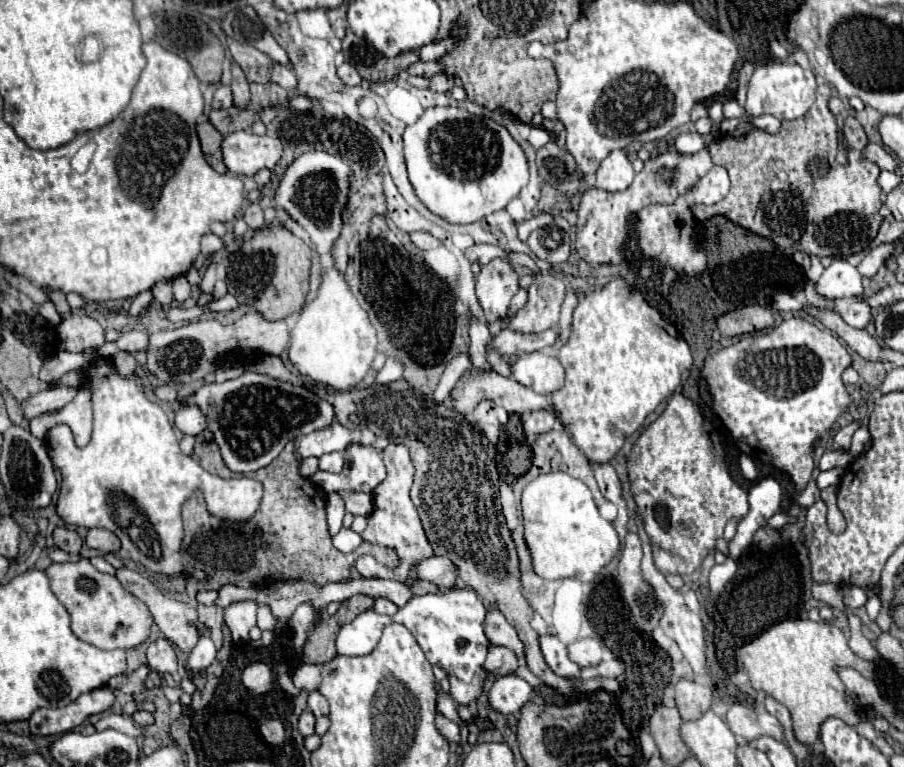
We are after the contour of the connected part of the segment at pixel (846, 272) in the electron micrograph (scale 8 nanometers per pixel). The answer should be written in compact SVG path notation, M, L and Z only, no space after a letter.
M834 258L816 282L816 292L826 300L862 296L862 276L850 262Z

